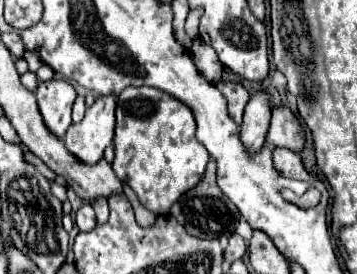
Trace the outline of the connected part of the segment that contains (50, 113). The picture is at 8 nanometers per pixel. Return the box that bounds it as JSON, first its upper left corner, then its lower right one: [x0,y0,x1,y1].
[35,78,77,138]

